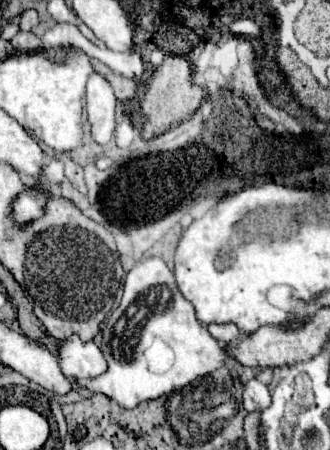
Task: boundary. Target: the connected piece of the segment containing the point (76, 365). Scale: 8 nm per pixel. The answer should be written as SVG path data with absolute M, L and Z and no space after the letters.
M74 334L60 350L60 368L64 376L96 378L108 370L108 362L94 342L82 342Z

